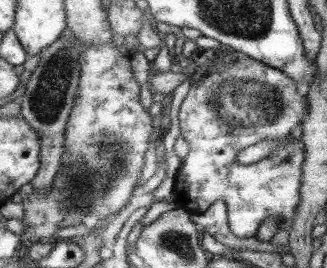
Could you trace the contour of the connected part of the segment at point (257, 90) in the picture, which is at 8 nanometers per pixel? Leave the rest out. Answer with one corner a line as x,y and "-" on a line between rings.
237,50
221,57
223,58
213,59
211,70
207,74
199,71
193,78
179,109
180,135
189,143
190,151
175,177
174,195
177,206
190,213
201,214
215,201
222,201
226,204
227,226
236,237
253,238
263,221
269,217
275,219
278,231
289,232
300,205
302,166
305,160
301,138
297,135
295,142
274,149
268,157
252,165
238,165
235,159
238,158
239,151
255,146
257,142
267,139
277,141
298,132
309,111
309,100
294,79
266,63

